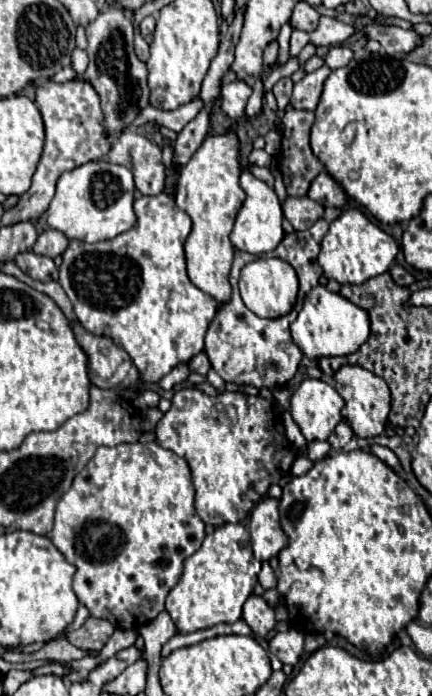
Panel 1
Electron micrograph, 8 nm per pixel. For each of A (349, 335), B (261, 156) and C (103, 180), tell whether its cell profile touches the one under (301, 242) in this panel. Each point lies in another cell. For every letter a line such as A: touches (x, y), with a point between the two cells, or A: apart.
A: touches (310, 289)
B: apart
C: apart

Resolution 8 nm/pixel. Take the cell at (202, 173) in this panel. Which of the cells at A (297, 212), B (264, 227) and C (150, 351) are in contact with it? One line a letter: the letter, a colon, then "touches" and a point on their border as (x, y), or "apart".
A: apart
B: touches (238, 211)
C: touches (185, 254)

